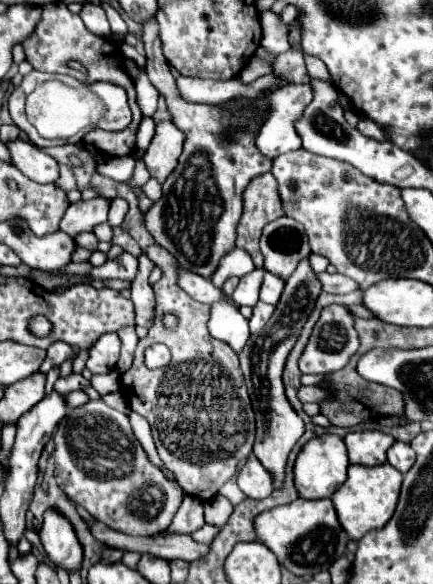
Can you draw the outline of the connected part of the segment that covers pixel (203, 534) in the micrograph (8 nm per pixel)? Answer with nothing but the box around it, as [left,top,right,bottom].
[192,525,218,545]

